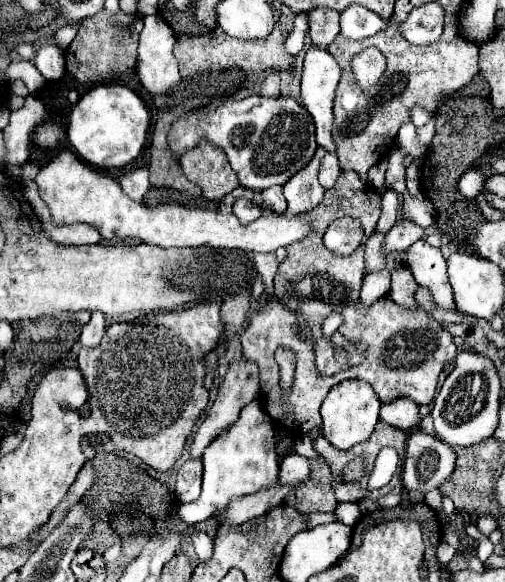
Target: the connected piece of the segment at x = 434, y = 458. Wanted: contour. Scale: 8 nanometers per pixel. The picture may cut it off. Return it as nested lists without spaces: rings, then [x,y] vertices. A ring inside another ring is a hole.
[[[418,430],[408,438],[406,460],[402,466],[402,484],[408,491],[420,490],[422,494],[426,494],[438,488],[438,484],[444,482],[454,472],[454,462],[456,462],[456,454],[448,444]]]

